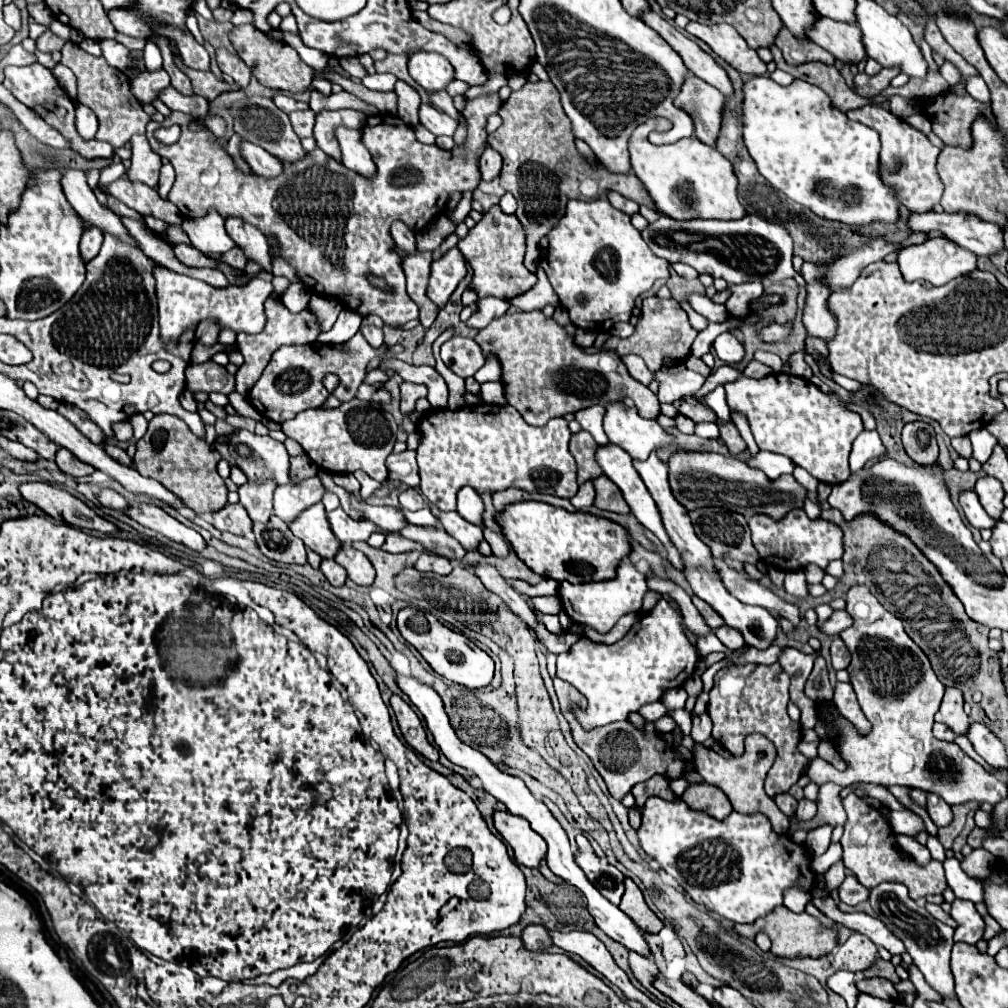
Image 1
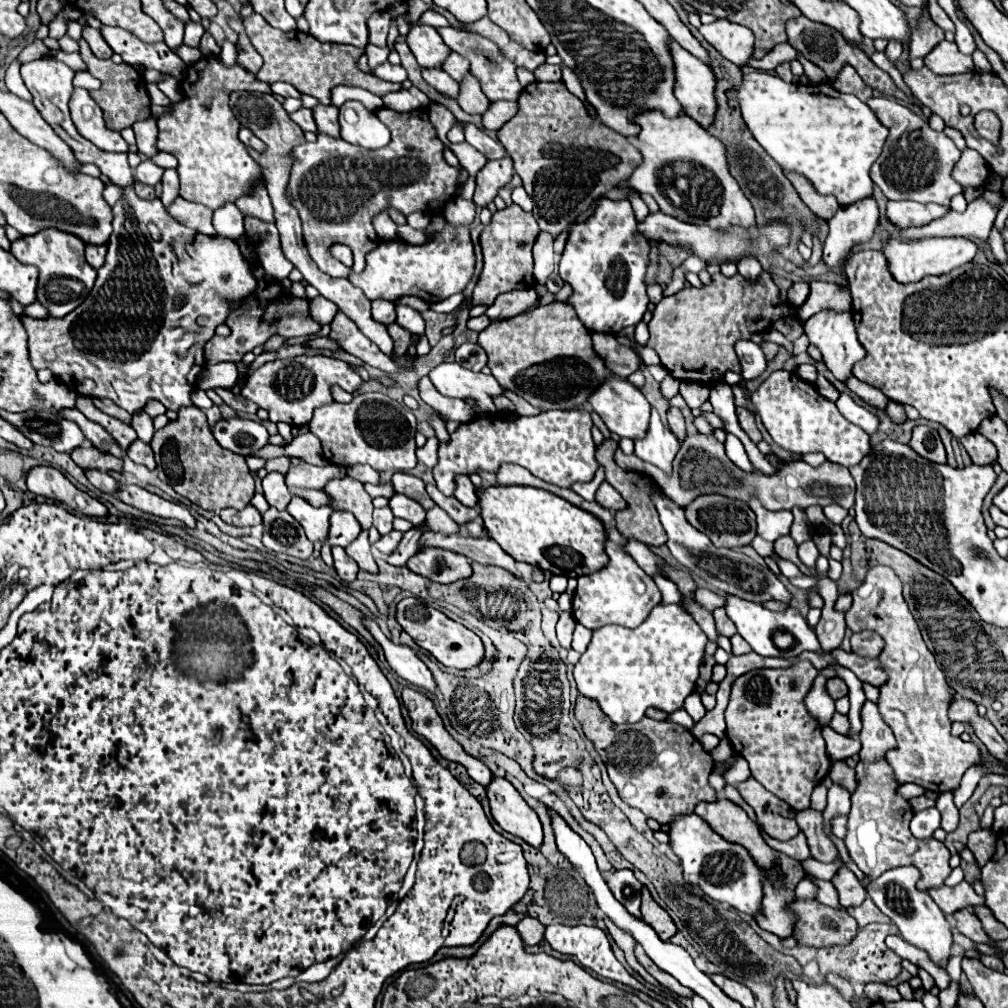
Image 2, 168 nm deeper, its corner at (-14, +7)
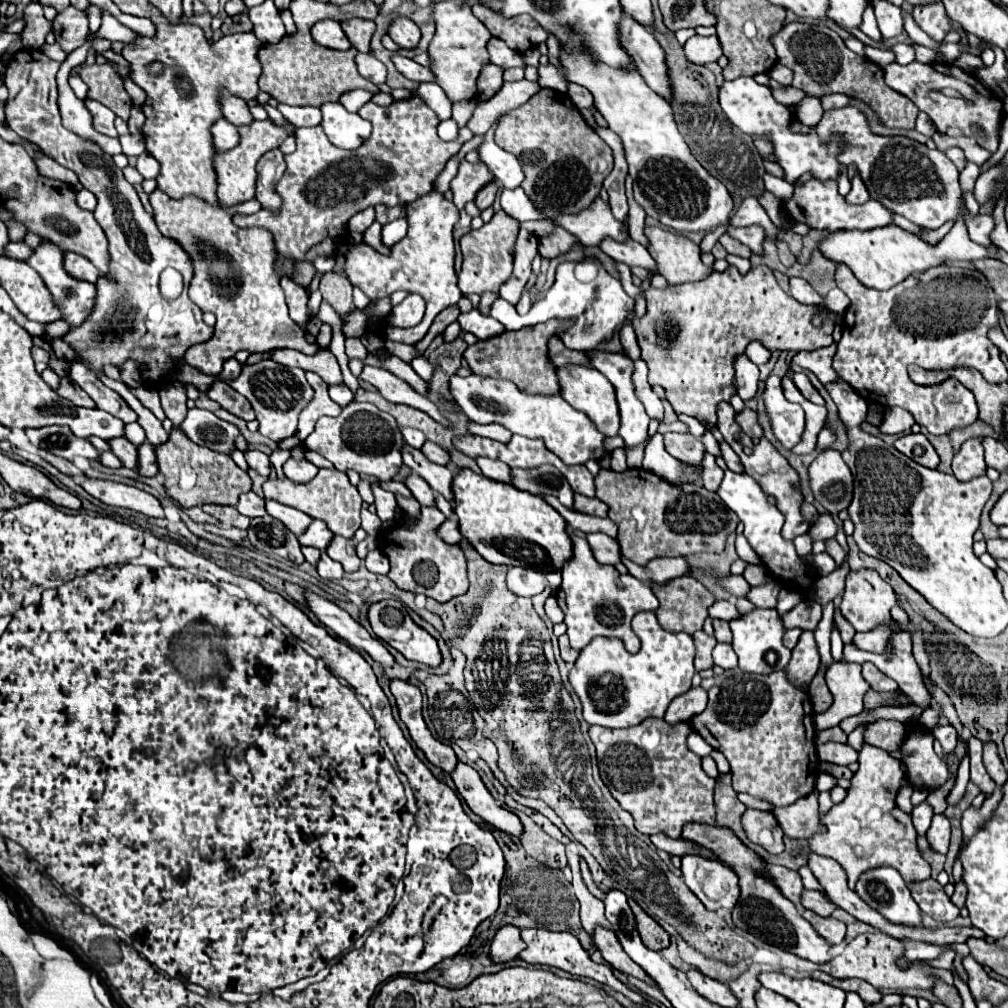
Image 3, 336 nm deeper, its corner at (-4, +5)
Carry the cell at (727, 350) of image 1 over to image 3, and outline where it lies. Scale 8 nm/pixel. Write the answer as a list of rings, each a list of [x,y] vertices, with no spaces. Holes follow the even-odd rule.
[[[740,355],[734,363],[736,367],[736,389],[738,389],[738,395],[742,397],[742,401],[748,401],[756,395],[758,391],[758,367],[746,357],[746,355]]]

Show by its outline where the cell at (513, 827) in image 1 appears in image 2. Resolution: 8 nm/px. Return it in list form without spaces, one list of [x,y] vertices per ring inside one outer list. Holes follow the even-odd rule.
[[[494,777],[492,783],[486,787],[488,791],[488,799],[490,799],[490,809],[492,809],[492,817],[496,819],[496,823],[524,839],[528,845],[540,849],[542,841],[544,841],[544,833],[542,833],[542,823],[538,819],[538,815],[528,807],[528,803],[518,795],[518,791],[506,781],[506,779],[498,779]]]

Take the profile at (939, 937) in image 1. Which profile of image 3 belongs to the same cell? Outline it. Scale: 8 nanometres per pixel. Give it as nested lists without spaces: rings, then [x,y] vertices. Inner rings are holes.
[[[888,865],[862,873],[856,883],[856,893],[892,923],[922,925],[922,911],[912,899],[902,875]]]

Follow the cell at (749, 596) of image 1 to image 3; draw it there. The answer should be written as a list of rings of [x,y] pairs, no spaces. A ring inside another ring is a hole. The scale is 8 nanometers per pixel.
[[[728,575],[726,579],[718,579],[716,577],[716,583],[720,585],[720,587],[724,587],[724,589],[728,589],[734,597],[746,597],[746,593],[748,593],[748,589],[750,589],[750,585],[746,583],[746,579],[740,575],[740,577],[734,577],[734,575]]]

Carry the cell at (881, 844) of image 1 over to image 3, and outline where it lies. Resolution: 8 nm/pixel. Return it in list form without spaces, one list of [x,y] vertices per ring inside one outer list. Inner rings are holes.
[[[864,745],[858,763],[860,769],[852,777],[852,789],[848,791],[848,797],[820,817],[820,823],[826,827],[826,831],[814,833],[808,839],[808,853],[838,861],[848,875],[848,887],[851,890],[855,889],[858,877],[864,871],[880,865],[898,869],[906,883],[928,879],[930,865],[922,859],[916,847],[916,829],[912,825],[912,817],[902,813],[894,801],[894,791],[904,777],[900,771],[900,761],[878,747]]]

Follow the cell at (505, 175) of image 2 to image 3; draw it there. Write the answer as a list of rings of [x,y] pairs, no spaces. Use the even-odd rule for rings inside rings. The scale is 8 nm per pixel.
[[[490,183],[490,185],[486,185],[478,195],[476,195],[476,207],[480,209],[480,211],[484,211],[484,209],[488,209],[492,203],[494,203],[494,197],[496,197],[496,193],[498,193],[498,183]]]

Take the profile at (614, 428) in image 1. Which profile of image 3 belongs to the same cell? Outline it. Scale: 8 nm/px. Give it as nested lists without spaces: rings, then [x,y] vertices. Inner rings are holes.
[[[564,365],[558,367],[558,383],[562,385],[562,399],[566,399],[574,409],[584,411],[594,425],[608,437],[616,437],[618,435],[618,427],[620,427],[620,415],[618,415],[618,403],[616,403],[616,393],[610,381],[606,381],[606,377],[602,373],[598,373],[592,367],[584,367],[584,365]]]

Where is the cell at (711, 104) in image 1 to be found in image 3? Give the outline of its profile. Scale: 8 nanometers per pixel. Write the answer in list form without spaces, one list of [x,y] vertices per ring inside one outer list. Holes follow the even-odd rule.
[[[622,15],[622,21],[618,23],[618,35],[622,41],[622,47],[626,47],[626,53],[630,53],[630,59],[636,65],[636,71],[642,75],[646,85],[654,89],[658,95],[662,95],[666,101],[672,97],[672,87],[666,75],[666,63],[664,63],[664,51],[658,45],[658,41],[650,35],[650,31],[634,21],[630,15]]]

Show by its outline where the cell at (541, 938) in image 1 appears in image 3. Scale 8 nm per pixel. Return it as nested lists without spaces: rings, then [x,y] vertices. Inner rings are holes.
[[[506,925],[498,929],[494,935],[494,941],[490,945],[490,959],[496,963],[508,963],[518,957],[518,951],[522,951],[522,937],[520,929]]]

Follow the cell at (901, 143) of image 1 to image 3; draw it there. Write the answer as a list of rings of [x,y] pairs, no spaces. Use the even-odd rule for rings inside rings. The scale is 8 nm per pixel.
[[[832,109],[826,111],[822,121],[816,125],[818,137],[834,137],[834,133],[842,133],[842,141],[846,141],[846,149],[838,153],[838,161],[842,165],[854,163],[866,181],[870,199],[880,201],[886,209],[906,217],[914,225],[922,229],[938,229],[946,221],[956,223],[962,215],[966,221],[968,235],[974,243],[992,247],[990,231],[994,229],[994,221],[988,215],[972,215],[962,203],[962,189],[958,183],[958,169],[942,151],[932,151],[926,145],[920,145],[908,137],[878,137],[870,133],[870,127],[864,115],[854,109]]]

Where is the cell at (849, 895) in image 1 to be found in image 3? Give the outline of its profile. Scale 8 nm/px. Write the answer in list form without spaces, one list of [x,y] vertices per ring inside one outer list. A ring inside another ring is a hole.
[[[804,889],[800,903],[802,903],[804,909],[814,911],[814,913],[818,913],[820,917],[830,917],[830,913],[836,909],[836,905],[834,905],[832,901],[828,901],[822,893],[818,893],[818,891],[808,891],[808,889]]]

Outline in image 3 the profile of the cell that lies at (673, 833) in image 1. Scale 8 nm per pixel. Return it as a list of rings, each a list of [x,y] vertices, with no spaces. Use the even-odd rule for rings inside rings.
[[[700,855],[682,857],[682,879],[710,911],[730,911],[740,897],[738,875],[726,865]]]

